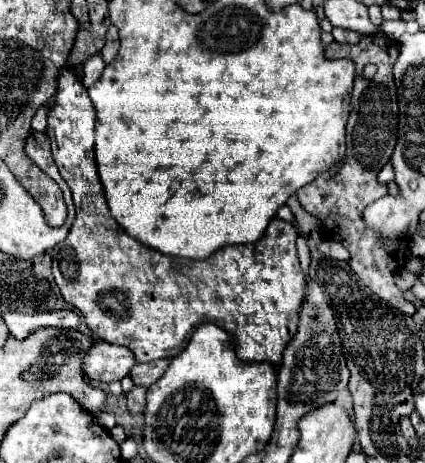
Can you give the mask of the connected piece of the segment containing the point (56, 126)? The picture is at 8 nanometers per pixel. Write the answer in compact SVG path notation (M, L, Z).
M64 69L58 77L58 91L46 128L54 161L68 183L76 205L76 221L68 239L52 249L52 273L64 301L84 317L88 329L106 343L128 347L134 353L136 363L152 363L156 359L176 357L184 349L186 331L192 331L186 329L186 321L216 321L226 323L226 331L236 335L236 343L242 347L240 357L244 361L268 361L270 365L280 367L282 353L298 331L298 309L306 297L306 277L300 269L294 247L298 231L290 227L290 223L274 217L260 241L252 245L224 247L208 257L208 261L188 261L182 257L162 255L126 235L110 215L94 161L94 105L74 69Z

